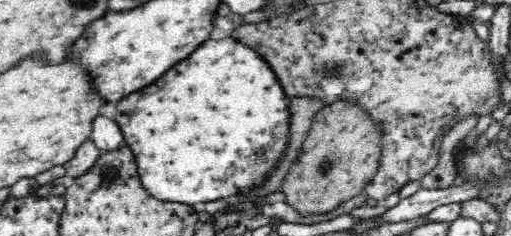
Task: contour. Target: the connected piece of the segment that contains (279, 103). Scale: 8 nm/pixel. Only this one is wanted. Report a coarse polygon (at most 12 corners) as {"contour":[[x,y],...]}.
{"contour":[[206,41],[116,121],[162,201],[250,195],[290,149],[270,62]]}

